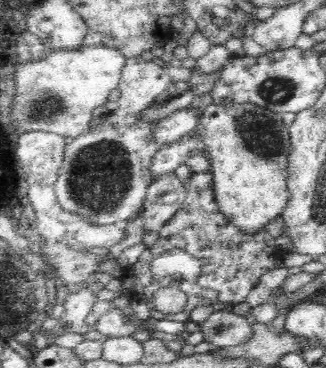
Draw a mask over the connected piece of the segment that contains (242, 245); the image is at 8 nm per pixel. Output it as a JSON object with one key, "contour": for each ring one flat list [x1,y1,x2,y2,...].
{"contour":[[210,172,193,173,191,178,184,181,187,192,183,207,159,230,160,238,157,244,142,252,132,265,135,268,136,291,139,298,147,302,159,282,151,273,153,260,167,250,180,248,200,262,200,275,193,281,193,288,185,288,187,303,181,312,167,314,165,318,184,321,197,306,211,306,217,302,237,305,246,300,249,292,259,283,261,276,275,268,277,258,283,254,276,245,276,238,267,230,261,234,247,233,229,221,218,212,213,195,213,177]]}

